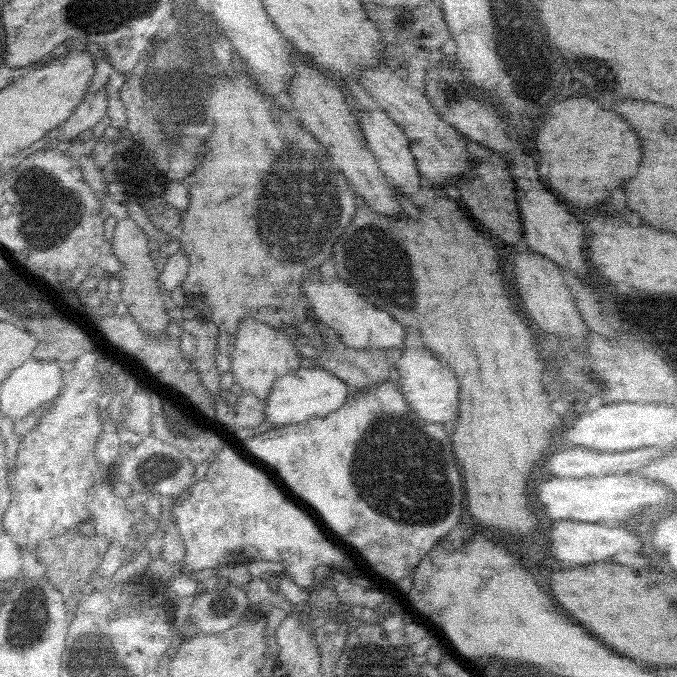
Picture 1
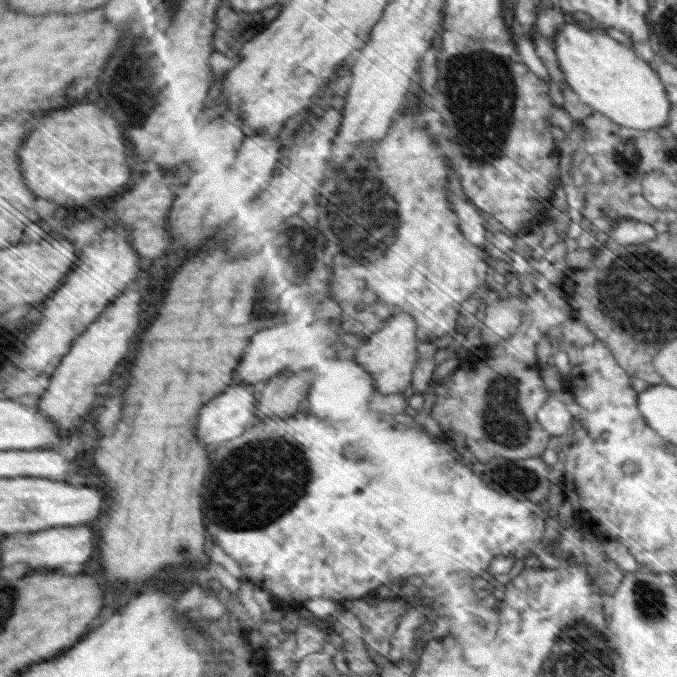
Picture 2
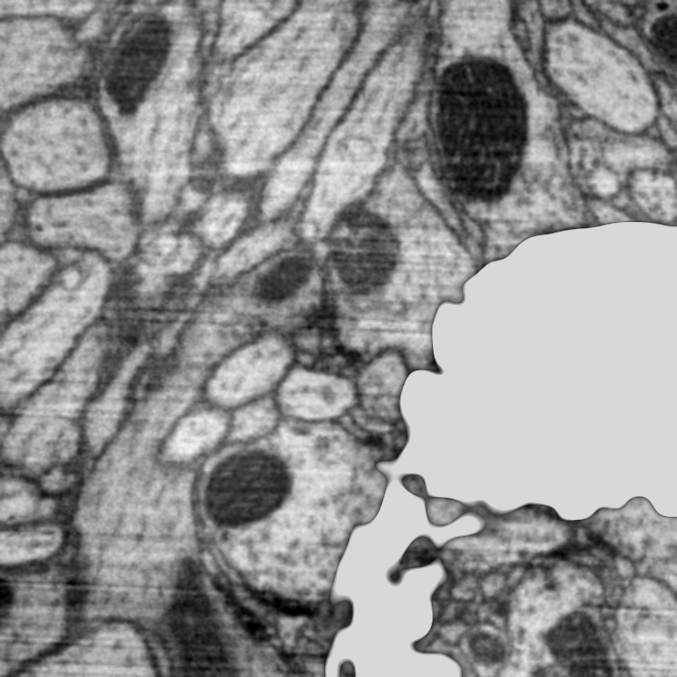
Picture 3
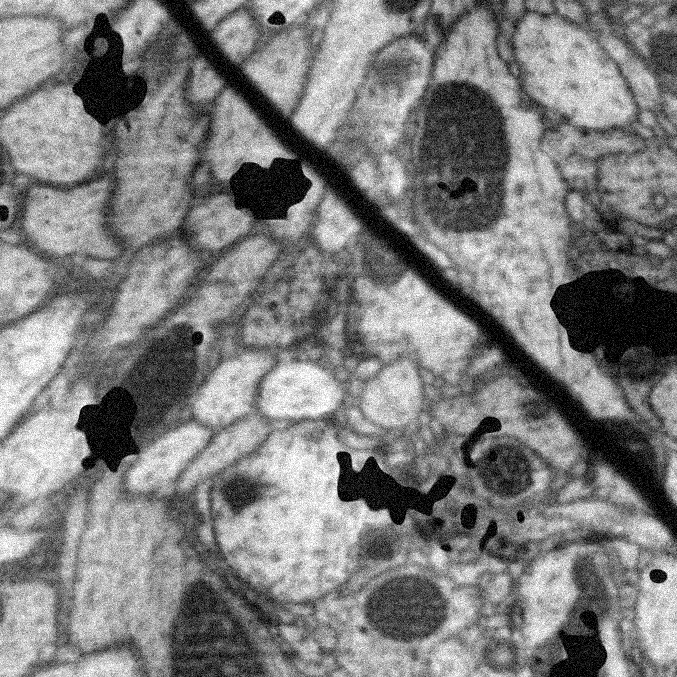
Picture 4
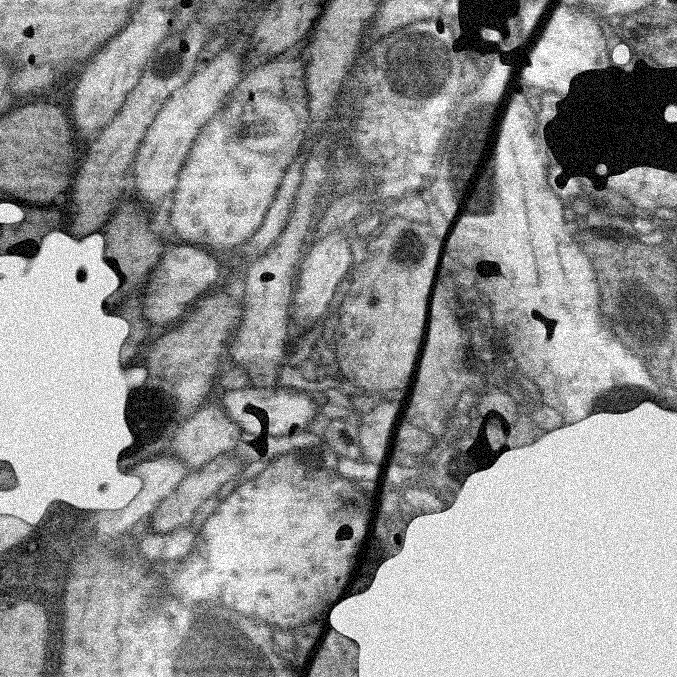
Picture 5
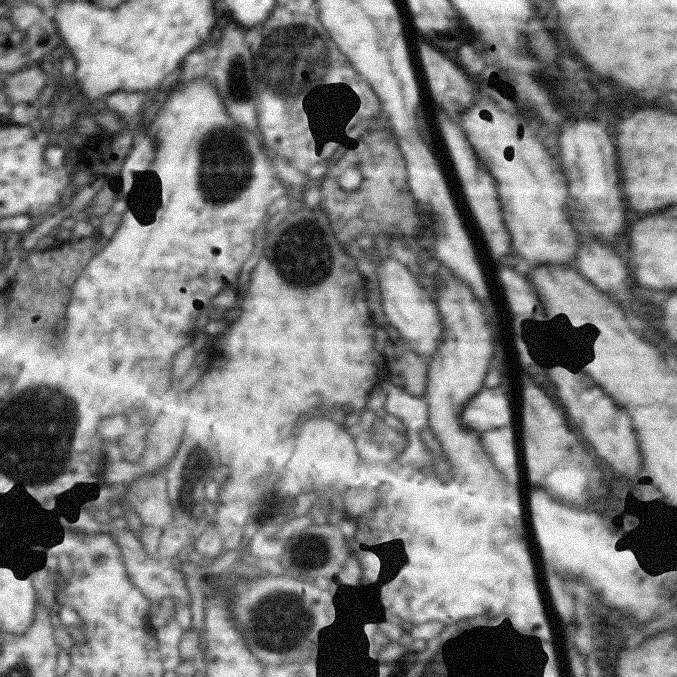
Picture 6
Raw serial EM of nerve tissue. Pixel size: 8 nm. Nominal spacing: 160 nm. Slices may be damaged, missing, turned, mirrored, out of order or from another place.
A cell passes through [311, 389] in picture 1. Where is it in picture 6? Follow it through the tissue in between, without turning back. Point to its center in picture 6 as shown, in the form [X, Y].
[487, 409]

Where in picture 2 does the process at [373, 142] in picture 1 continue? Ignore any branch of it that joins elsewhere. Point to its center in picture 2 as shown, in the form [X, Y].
[257, 158]

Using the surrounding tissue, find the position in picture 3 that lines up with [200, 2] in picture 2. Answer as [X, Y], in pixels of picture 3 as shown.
[204, 10]

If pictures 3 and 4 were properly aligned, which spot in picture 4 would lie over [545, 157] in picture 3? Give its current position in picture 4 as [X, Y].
[532, 168]

